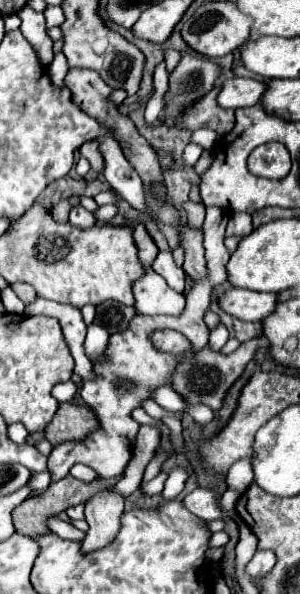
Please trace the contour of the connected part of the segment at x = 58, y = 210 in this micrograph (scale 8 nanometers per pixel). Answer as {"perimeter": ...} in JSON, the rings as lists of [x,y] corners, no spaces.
{"perimeter":[[[73,196],[73,198],[67,198],[67,200],[61,200],[57,206],[53,206],[51,214],[57,222],[67,222],[69,218],[69,212],[71,212],[71,204],[81,204],[81,198],[79,196]]]}

